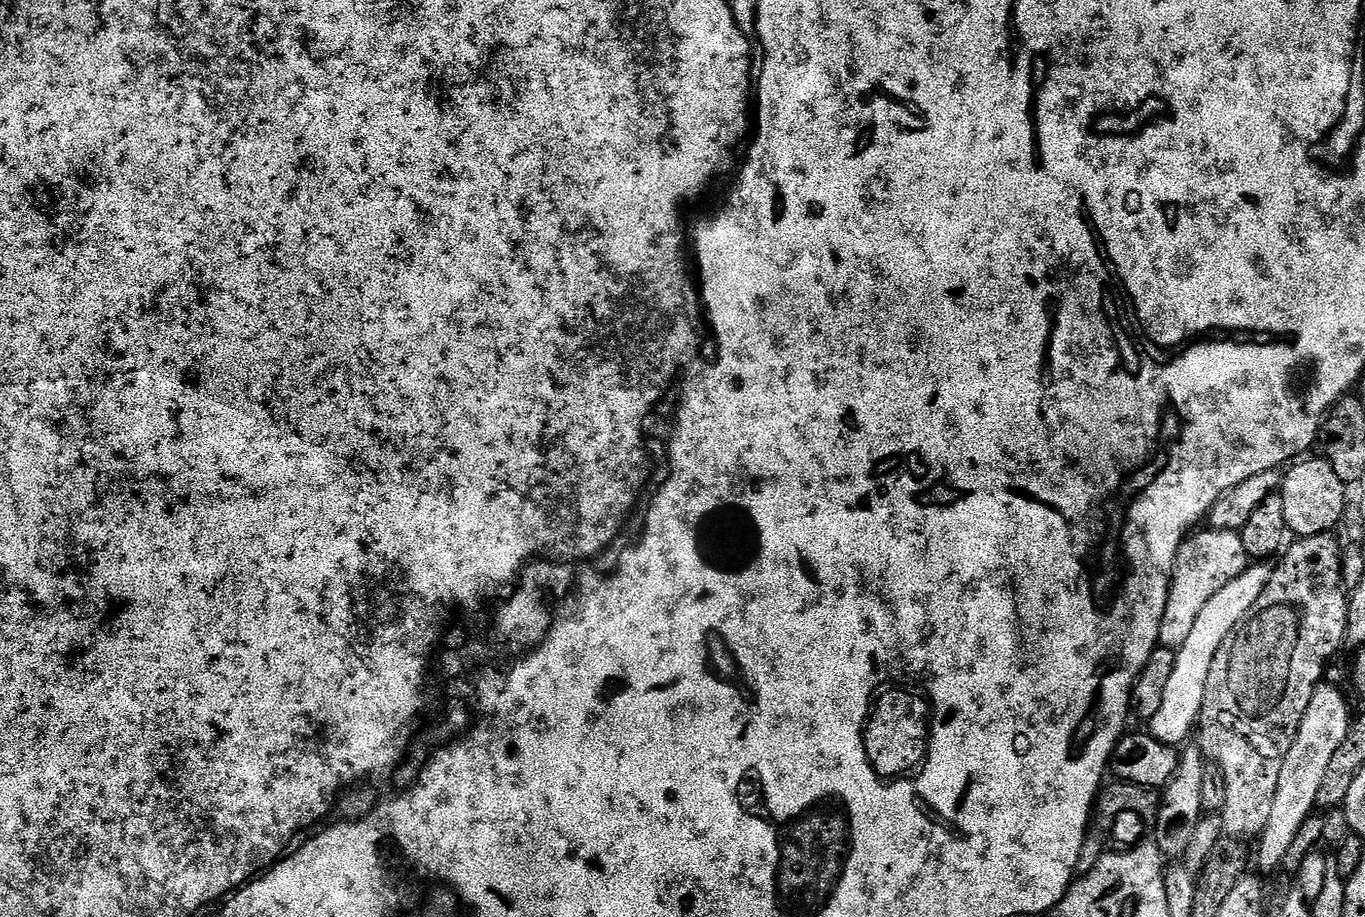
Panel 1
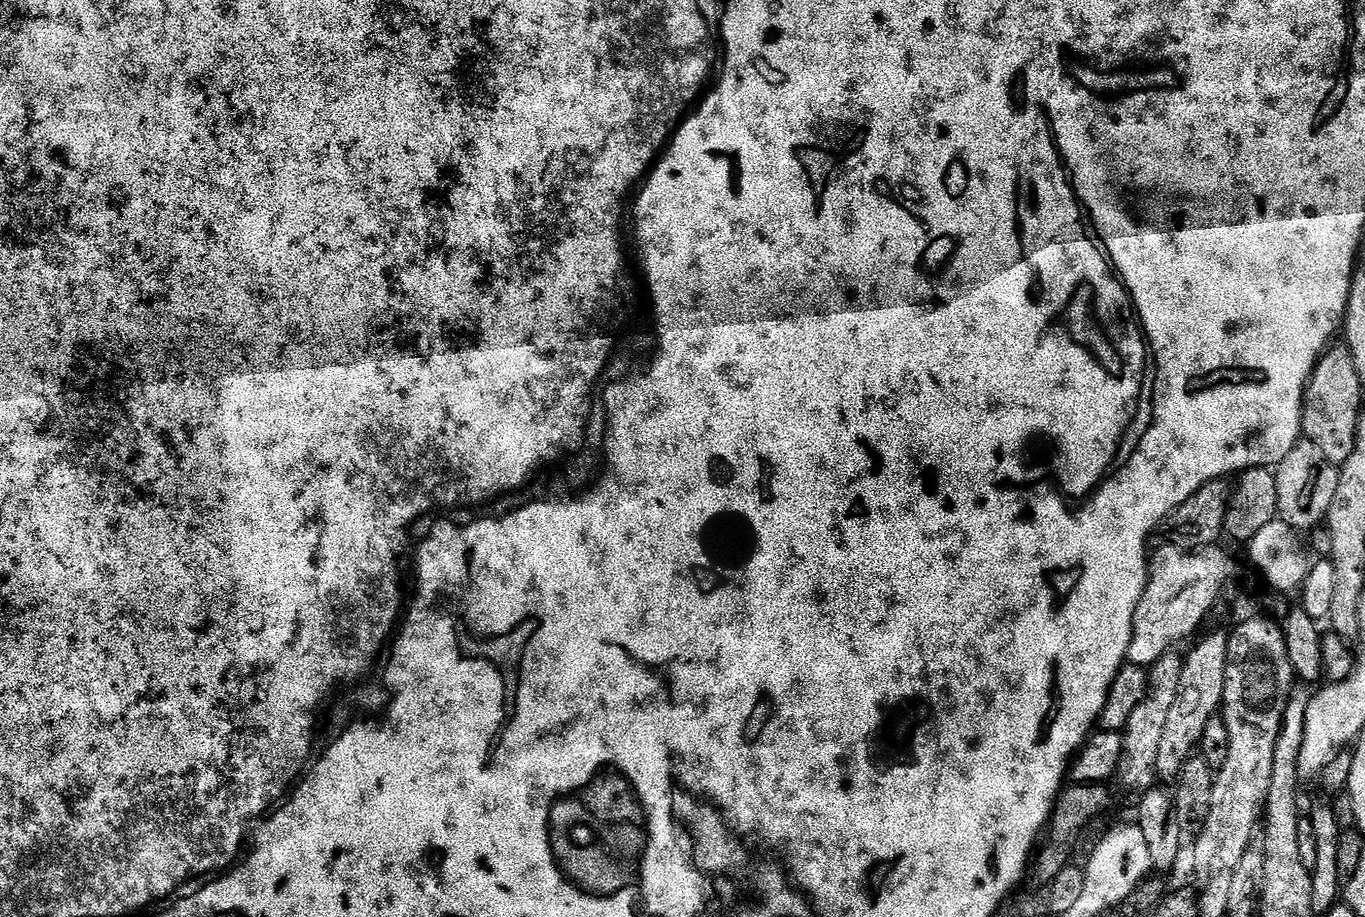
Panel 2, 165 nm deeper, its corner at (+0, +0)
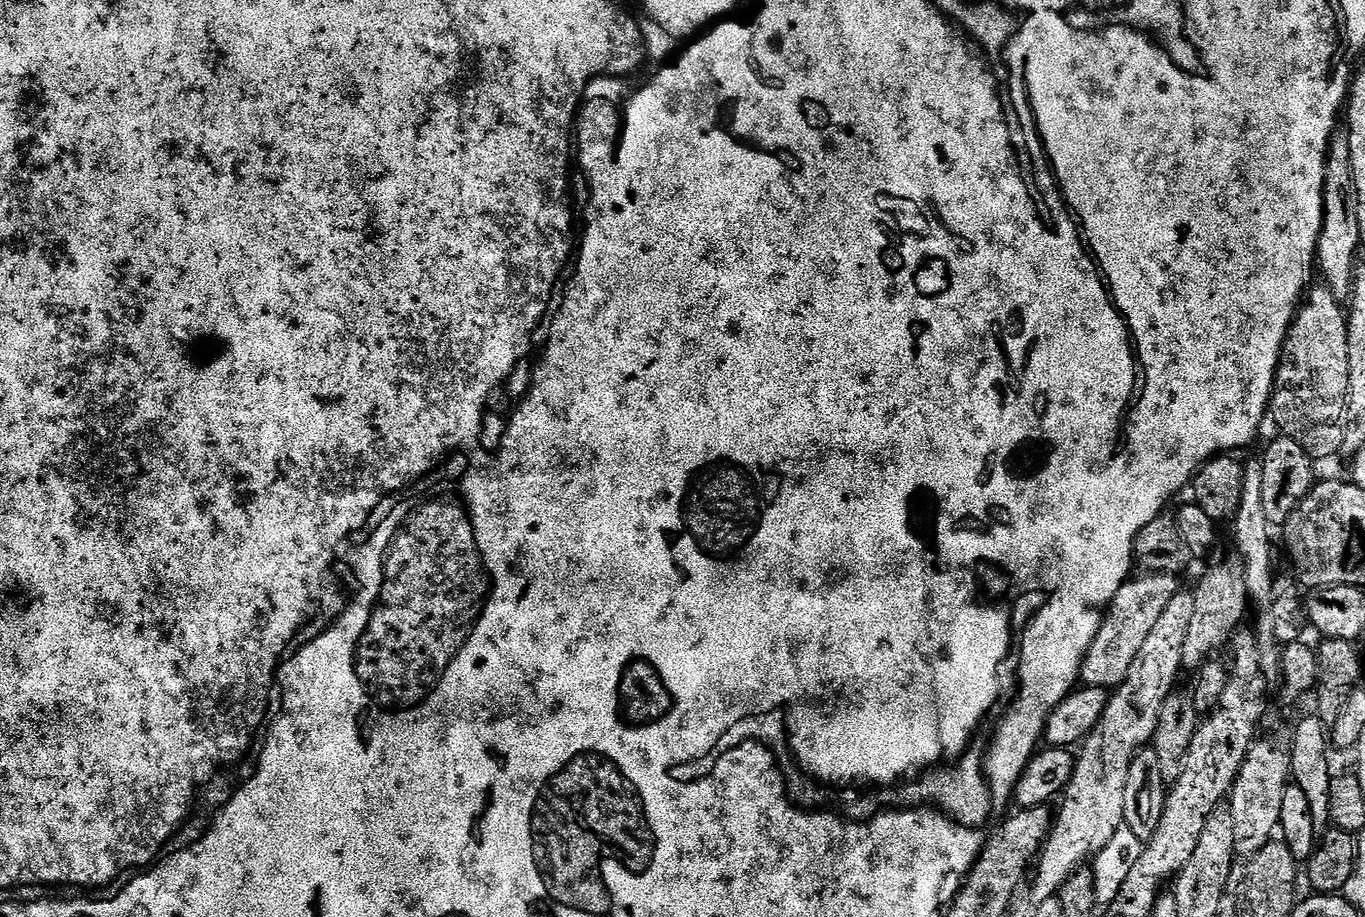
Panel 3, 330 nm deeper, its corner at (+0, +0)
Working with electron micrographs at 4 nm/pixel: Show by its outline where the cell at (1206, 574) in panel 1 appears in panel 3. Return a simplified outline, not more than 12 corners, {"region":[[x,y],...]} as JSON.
{"region":[[1140,574],[1118,590],[1084,655],[1080,680],[1126,678],[1176,596],[1172,574]]}

